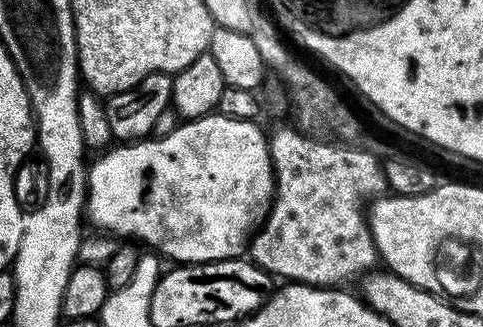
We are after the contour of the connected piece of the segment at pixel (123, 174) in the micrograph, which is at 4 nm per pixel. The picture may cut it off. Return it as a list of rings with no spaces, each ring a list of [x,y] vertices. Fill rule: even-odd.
[[[212,112],[202,119],[183,122],[168,136],[136,139],[128,148],[111,148],[100,160],[91,160],[87,172],[86,215],[103,234],[146,239],[146,247],[160,250],[175,262],[209,264],[230,260],[248,247],[247,235],[266,221],[275,199],[275,171],[269,141],[254,119]]]

